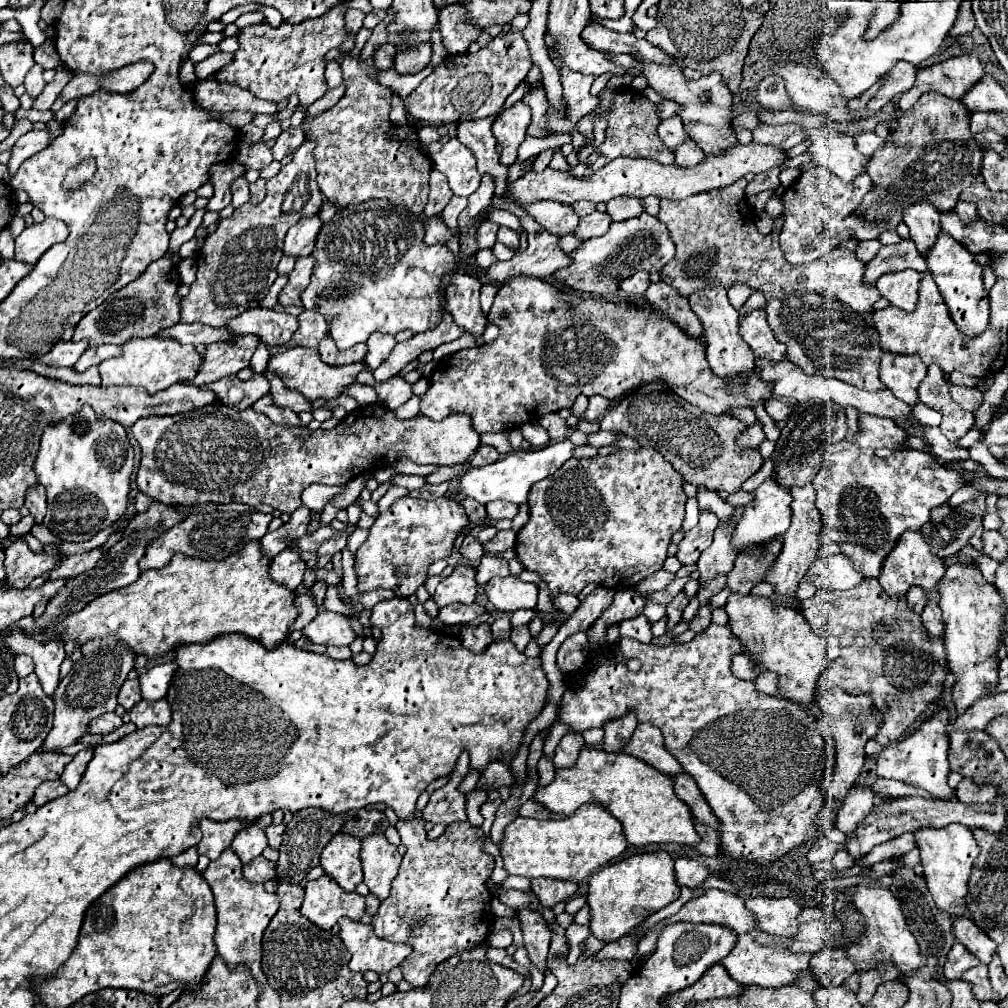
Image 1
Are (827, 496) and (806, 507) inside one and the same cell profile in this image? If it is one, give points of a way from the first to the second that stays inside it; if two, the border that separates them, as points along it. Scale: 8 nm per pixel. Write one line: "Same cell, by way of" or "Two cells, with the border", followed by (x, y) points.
Two cells, with the border (812, 484), (817, 493), (818, 509), (820, 509), (820, 513), (822, 514), (823, 533), (821, 540), (823, 544)

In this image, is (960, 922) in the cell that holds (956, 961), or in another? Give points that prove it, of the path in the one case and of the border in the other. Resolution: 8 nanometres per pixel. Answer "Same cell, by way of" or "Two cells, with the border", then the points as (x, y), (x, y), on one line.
Two cells, with the border (955, 942), (964, 945), (964, 947), (966, 947), (966, 949), (968, 949), (968, 951), (972, 953), (972, 955), (975, 955), (981, 961), (981, 964)

